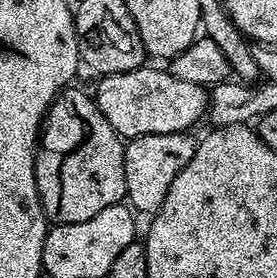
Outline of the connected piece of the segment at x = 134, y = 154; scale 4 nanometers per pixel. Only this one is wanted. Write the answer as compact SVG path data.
M181 132L152 133L137 136L125 143L123 157L123 173L125 174L125 199L134 212L149 211L155 213L163 205L163 197L167 197L167 189L171 189L171 181L183 173L183 165L195 157L198 145L192 134Z

